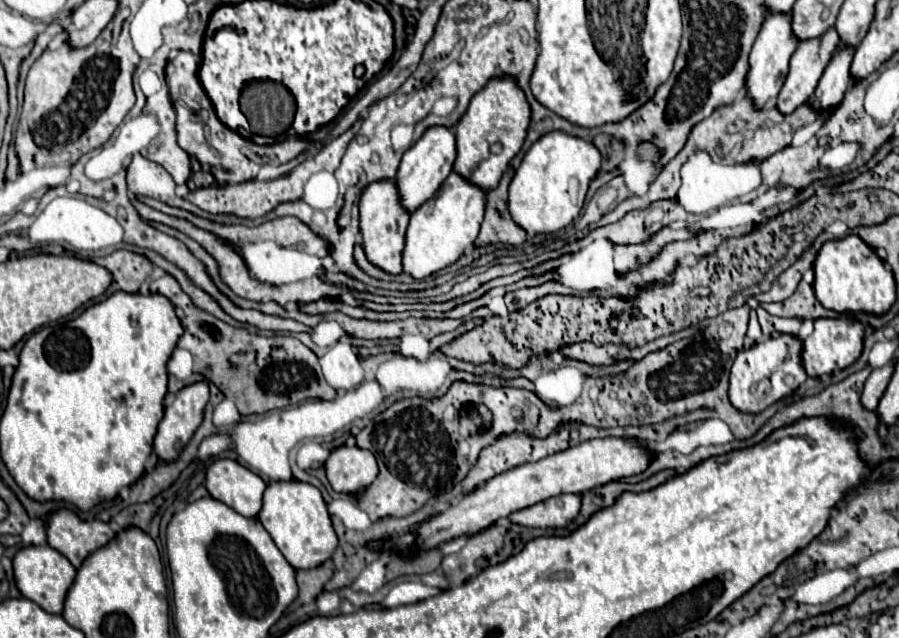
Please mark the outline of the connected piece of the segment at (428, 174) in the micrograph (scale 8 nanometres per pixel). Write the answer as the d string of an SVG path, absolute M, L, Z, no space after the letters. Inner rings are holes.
M432 125L424 131L424 135L406 151L406 159L402 157L398 173L396 173L396 185L402 195L402 205L408 211L414 211L424 201L428 201L442 181L452 173L452 163L456 161L456 135L452 127L446 125Z

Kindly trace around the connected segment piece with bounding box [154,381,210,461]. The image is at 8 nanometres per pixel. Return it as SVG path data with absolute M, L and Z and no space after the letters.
M196 381L180 389L170 405L164 409L164 417L158 425L154 439L154 451L162 461L178 459L182 447L190 441L198 425L202 423L204 407L210 397L206 381Z

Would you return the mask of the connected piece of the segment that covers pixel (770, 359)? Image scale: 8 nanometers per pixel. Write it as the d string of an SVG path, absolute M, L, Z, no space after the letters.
M794 335L770 337L762 343L754 343L748 349L738 351L730 371L730 401L742 413L760 413L772 403L794 393L804 381L806 371L802 365L802 341Z

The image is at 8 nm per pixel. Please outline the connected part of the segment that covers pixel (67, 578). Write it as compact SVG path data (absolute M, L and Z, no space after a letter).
M36 545L36 547L22 547L14 559L12 559L12 567L14 567L14 579L16 579L16 587L18 591L34 601L36 605L40 605L44 611L48 613L62 613L64 607L64 597L68 587L72 585L72 579L76 575L76 569L72 567L72 563L60 555L56 549L52 549L50 545Z

